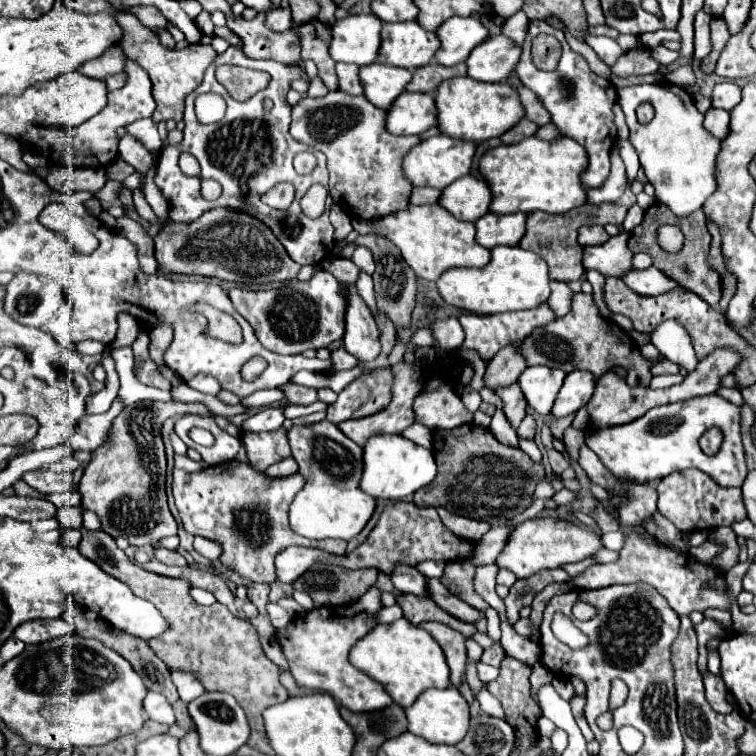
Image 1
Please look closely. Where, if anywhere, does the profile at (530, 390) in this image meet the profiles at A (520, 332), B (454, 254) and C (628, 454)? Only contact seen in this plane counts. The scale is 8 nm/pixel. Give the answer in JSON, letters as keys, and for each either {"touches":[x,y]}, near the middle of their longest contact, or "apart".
{"A":"apart","B":"apart","C":"apart"}

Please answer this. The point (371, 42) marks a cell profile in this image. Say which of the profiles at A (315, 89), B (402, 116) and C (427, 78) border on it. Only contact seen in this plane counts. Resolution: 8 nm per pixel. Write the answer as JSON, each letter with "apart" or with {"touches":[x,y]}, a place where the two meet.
{"A":"apart","B":"apart","C":"apart"}

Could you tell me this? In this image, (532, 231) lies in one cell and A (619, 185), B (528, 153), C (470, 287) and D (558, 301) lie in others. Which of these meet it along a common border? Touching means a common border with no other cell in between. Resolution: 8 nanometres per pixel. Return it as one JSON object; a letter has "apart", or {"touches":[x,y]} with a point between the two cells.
{"A":{"touches":[600,203]},"B":{"touches":[556,213]},"C":{"touches":[539,256]},"D":{"touches":[559,280]}}

